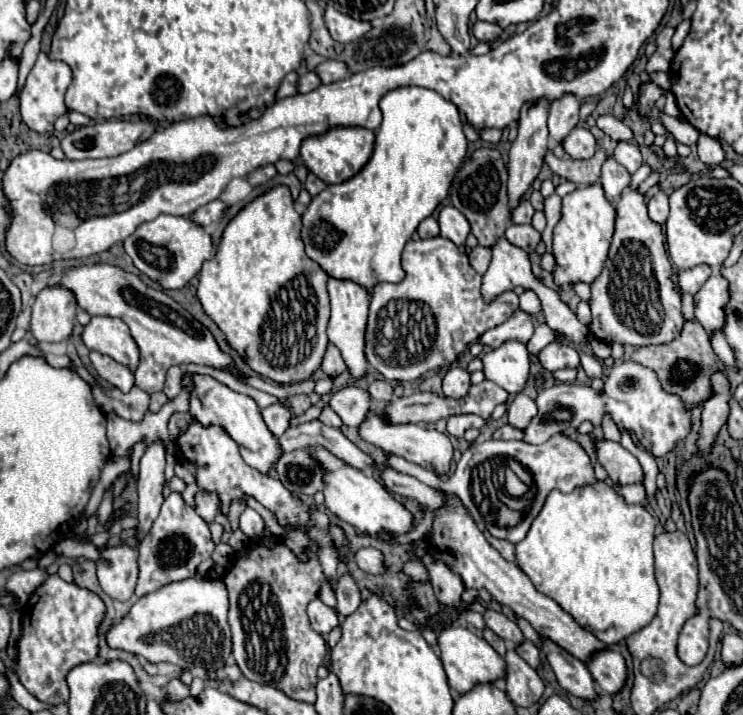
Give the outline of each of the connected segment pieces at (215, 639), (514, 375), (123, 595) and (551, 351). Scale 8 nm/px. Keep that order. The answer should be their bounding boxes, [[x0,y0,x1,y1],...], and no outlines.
[[106,577,232,671],[482,341,530,395],[98,547,138,601],[538,341,580,371]]

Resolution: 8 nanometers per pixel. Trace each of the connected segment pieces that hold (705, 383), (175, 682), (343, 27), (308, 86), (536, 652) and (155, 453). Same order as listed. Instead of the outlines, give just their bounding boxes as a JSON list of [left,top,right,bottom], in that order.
[[632,319,724,409],[166,679,190,699],[326,7,372,43],[296,71,320,93],[516,641,540,669],[138,441,166,539]]

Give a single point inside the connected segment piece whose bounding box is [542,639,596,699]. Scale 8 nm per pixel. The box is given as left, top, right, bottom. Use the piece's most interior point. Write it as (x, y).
(572, 674)

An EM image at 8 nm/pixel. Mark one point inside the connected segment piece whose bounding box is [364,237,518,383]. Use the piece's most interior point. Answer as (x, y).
(424, 322)

